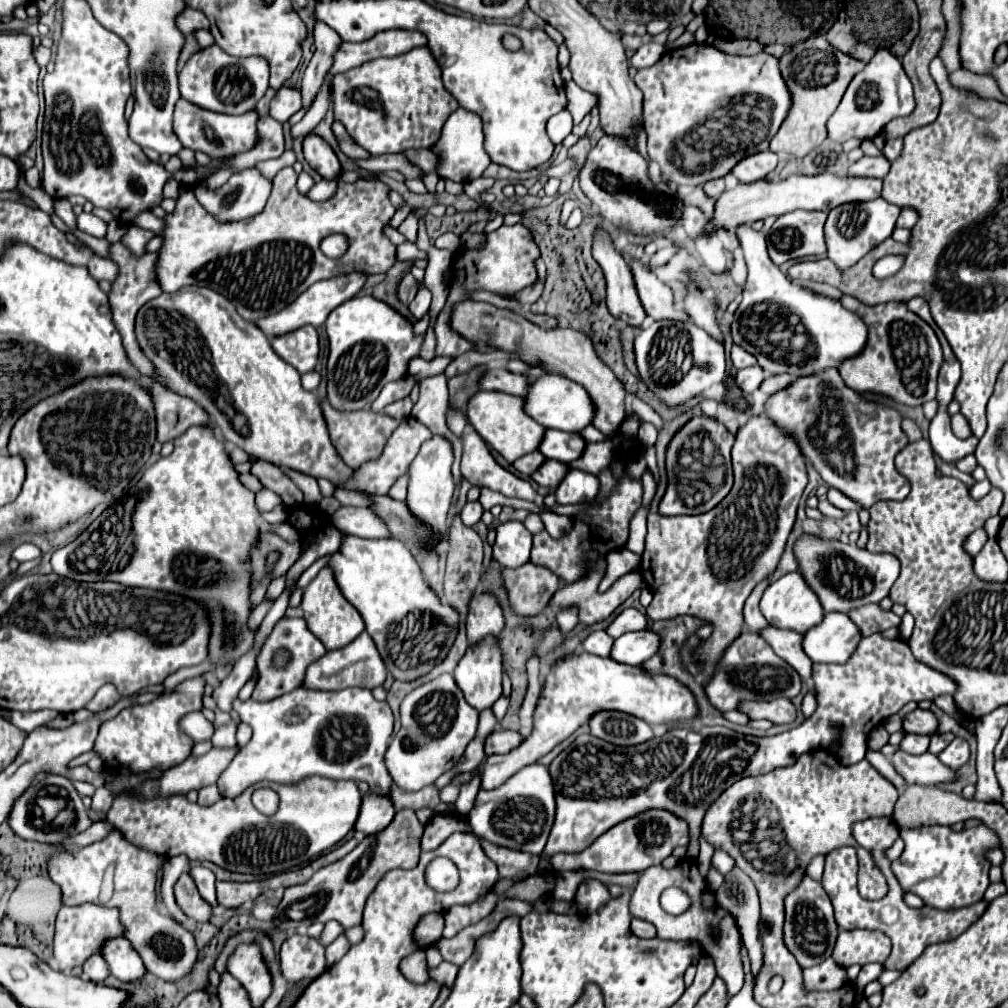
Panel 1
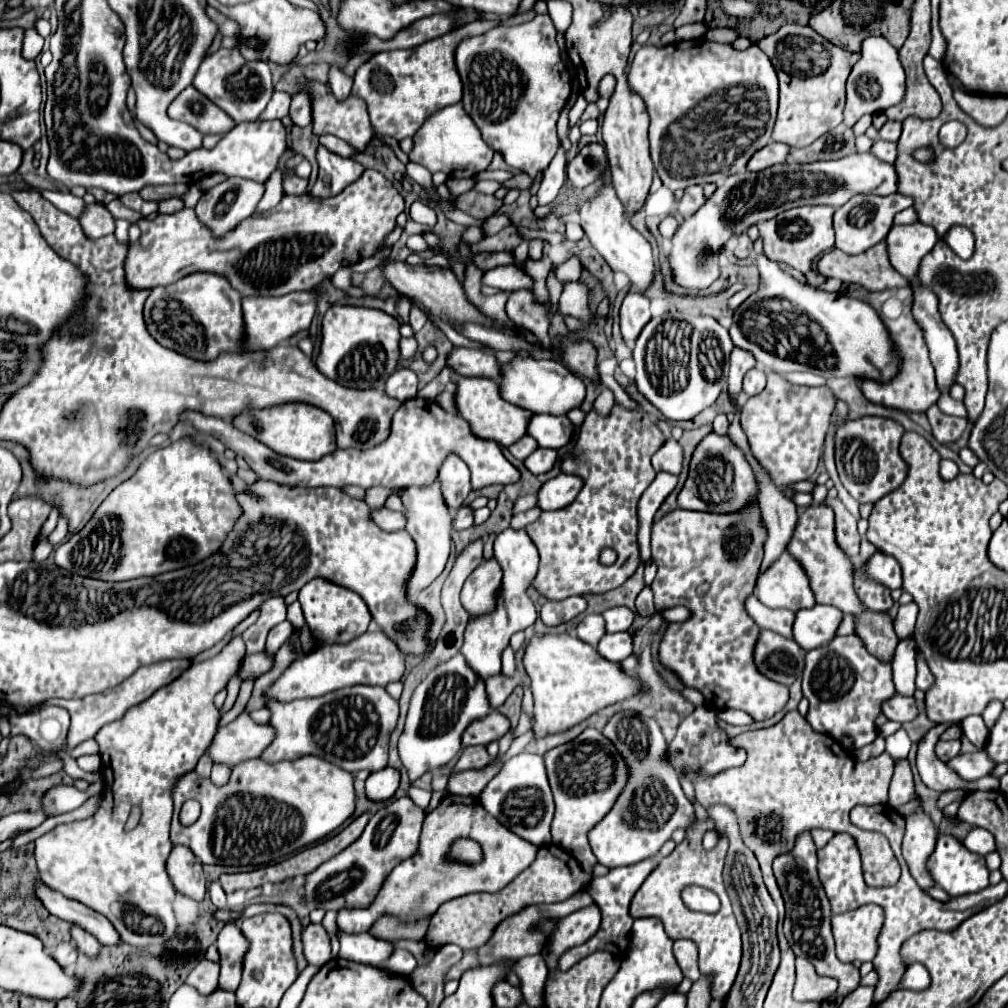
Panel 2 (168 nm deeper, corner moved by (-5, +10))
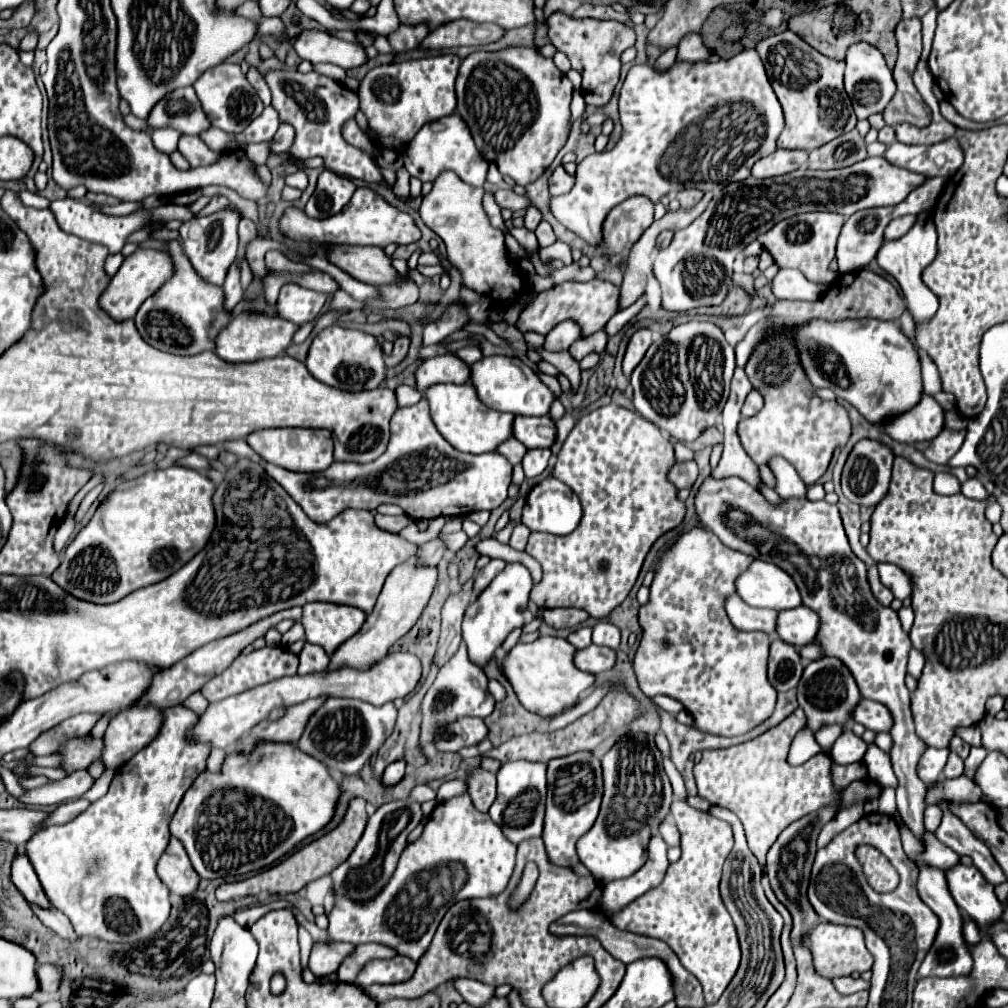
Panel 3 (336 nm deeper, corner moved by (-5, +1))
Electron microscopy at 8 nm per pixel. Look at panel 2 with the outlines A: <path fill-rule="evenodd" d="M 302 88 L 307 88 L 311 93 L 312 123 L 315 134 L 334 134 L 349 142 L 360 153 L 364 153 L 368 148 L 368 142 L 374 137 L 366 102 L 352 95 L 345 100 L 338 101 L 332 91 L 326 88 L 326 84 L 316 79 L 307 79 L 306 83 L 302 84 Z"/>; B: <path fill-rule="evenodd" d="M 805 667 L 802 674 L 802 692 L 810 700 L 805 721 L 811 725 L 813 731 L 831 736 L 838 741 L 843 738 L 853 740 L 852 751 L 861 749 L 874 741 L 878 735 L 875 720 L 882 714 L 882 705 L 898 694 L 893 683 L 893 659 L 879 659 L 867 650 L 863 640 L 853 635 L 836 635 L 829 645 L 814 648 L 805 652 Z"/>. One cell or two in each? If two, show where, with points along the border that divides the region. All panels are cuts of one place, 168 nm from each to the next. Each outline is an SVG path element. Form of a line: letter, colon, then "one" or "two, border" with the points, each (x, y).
A: one
B: one

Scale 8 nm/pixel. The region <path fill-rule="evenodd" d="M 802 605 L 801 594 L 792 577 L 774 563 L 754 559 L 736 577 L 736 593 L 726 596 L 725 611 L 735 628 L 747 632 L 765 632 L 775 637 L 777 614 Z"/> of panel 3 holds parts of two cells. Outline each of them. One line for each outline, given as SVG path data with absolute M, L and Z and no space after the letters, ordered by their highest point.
M754 559L736 577L736 592L746 605L776 612L802 605L801 594L792 577L774 563L761 559Z
M736 592L726 596L725 611L729 621L740 631L765 632L775 637L778 614L775 610L746 605Z

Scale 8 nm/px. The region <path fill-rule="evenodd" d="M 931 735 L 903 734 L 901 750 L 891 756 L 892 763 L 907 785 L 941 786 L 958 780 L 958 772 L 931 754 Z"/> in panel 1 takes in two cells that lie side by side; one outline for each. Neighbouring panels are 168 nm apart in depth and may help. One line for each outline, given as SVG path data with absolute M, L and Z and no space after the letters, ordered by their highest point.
M912 733L903 734L900 748L913 756L919 756L929 751L931 735L918 735Z
M902 749L891 756L892 763L907 785L941 786L958 780L958 772L945 766L938 755L930 751L919 756L907 754Z

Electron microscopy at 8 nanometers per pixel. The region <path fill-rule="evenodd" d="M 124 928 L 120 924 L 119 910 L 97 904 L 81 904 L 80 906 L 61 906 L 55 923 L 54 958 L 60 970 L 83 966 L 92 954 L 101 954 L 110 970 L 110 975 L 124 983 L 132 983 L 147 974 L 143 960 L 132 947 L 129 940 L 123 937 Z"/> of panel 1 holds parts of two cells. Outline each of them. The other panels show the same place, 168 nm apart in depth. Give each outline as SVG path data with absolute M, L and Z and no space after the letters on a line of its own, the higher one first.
M81 904L80 906L61 906L55 923L54 958L60 970L83 966L92 954L103 953L103 944L109 939L123 937L124 928L120 924L119 910L97 904Z
M115 937L105 942L101 956L104 957L110 975L114 975L121 982L132 983L147 974L140 955L124 937Z

